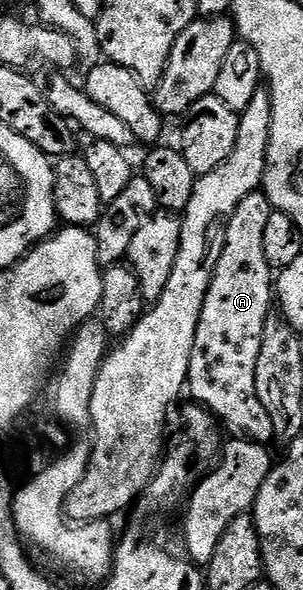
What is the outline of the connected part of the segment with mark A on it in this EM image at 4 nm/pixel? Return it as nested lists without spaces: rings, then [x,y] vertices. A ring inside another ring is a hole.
[[[257,191],[246,195],[246,199],[242,199],[242,203],[234,207],[234,215],[226,222],[222,259],[218,259],[218,267],[214,267],[210,291],[198,319],[198,331],[194,347],[190,351],[186,386],[187,392],[192,392],[192,399],[212,413],[227,432],[229,429],[237,438],[261,443],[271,442],[276,437],[271,416],[256,394],[255,387],[258,351],[262,351],[262,331],[266,327],[268,314],[274,309],[274,271],[266,263],[266,250],[262,248],[266,222],[270,220],[273,211],[268,197],[262,191]]]

